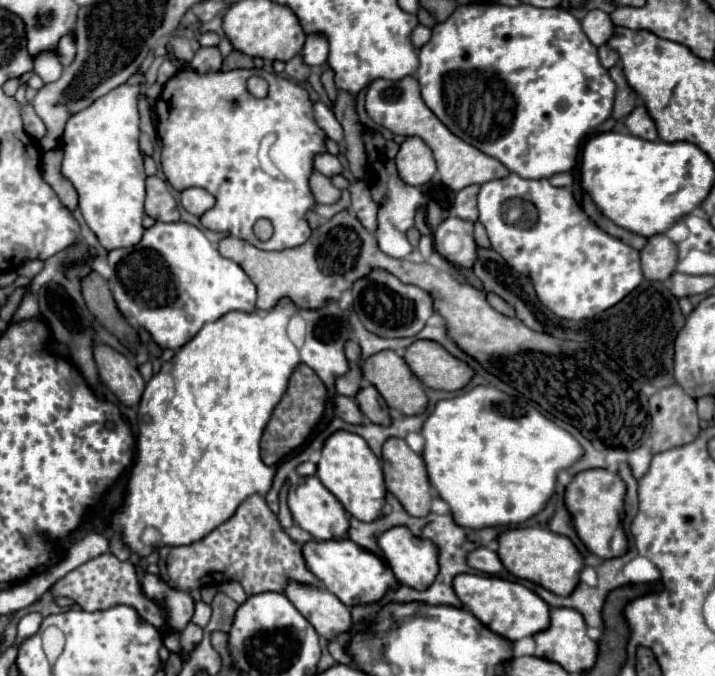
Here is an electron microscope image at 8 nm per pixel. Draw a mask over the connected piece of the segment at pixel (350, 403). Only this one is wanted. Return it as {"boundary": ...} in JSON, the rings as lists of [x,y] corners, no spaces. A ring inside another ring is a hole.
{"boundary":[[[337,394],[335,400],[333,400],[333,404],[335,404],[335,414],[341,420],[345,420],[349,424],[361,424],[363,422],[363,416],[359,412],[359,406],[357,406],[355,398],[347,398],[347,396]]]}

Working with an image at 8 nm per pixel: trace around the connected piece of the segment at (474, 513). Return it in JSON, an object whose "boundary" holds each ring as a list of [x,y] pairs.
{"boundary":[[[475,386],[453,398],[439,400],[427,416],[421,436],[425,438],[423,462],[429,484],[449,504],[451,516],[459,526],[485,528],[519,524],[535,516],[555,490],[557,472],[581,458],[581,444],[555,422],[545,418],[525,400],[513,398],[493,386]]]}

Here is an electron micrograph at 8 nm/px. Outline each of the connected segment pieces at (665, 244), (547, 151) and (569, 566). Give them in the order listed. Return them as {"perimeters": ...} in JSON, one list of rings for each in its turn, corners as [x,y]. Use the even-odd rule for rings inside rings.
{"perimeters":[[[[655,234],[647,240],[641,254],[641,268],[647,280],[667,280],[677,264],[677,246],[665,234]]],[[[499,4],[457,6],[455,12],[445,22],[439,22],[433,28],[431,40],[419,50],[419,76],[417,76],[417,80],[419,80],[421,96],[423,96],[425,104],[455,136],[459,136],[467,144],[475,146],[477,150],[485,152],[487,156],[497,158],[509,172],[515,172],[521,178],[551,178],[553,174],[573,170],[573,166],[577,164],[577,152],[579,152],[581,140],[611,116],[613,96],[615,96],[615,84],[609,78],[609,72],[605,68],[601,68],[599,58],[597,58],[597,48],[589,42],[589,38],[581,30],[579,20],[565,8],[535,8],[529,4],[519,4],[513,8],[499,6]],[[541,158],[557,158],[557,162],[537,162]]],[[[509,528],[497,536],[497,556],[501,564],[517,578],[529,580],[547,588],[553,594],[569,596],[579,582],[579,572],[583,568],[583,556],[577,552],[573,542],[559,536],[547,528]]]]}

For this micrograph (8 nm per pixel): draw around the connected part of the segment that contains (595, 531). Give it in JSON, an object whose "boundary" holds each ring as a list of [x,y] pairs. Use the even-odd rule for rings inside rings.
{"boundary":[[[591,468],[575,474],[575,478],[565,488],[565,508],[571,514],[571,524],[577,536],[581,538],[581,542],[587,546],[589,552],[593,552],[603,560],[617,558],[627,550],[627,538],[621,526],[623,498],[625,498],[625,482],[619,478],[619,474],[601,468]]]}

